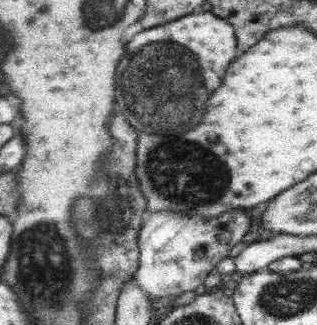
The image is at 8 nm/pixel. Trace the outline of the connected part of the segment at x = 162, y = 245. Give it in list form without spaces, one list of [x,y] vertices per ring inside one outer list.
[[[238,209],[234,210],[234,217],[224,213],[212,219],[176,211],[152,213],[146,227],[142,227],[142,233],[137,235],[140,262],[133,275],[134,282],[146,292],[152,303],[164,297],[192,292],[192,289],[202,285],[204,277],[218,261],[228,257],[230,247],[244,237],[248,227],[248,219]]]

